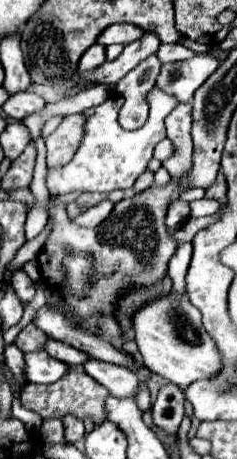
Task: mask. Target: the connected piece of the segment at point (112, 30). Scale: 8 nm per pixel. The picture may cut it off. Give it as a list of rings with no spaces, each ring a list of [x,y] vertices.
[[[112,24],[106,30],[102,30],[102,34],[98,36],[98,44],[102,46],[110,46],[110,44],[128,44],[138,40],[144,34],[144,30],[136,30],[134,26],[124,26],[124,24]]]

